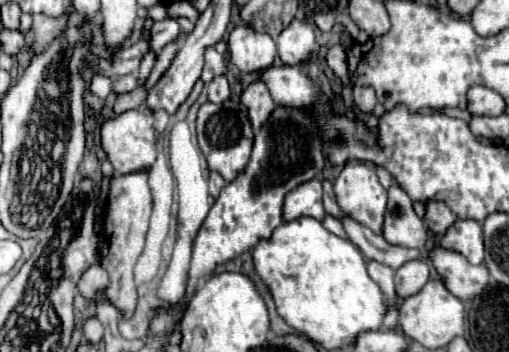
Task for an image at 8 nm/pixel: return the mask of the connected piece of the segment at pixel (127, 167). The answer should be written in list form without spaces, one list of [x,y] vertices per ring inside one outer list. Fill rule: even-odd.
[[[123,111],[101,123],[101,147],[111,161],[115,175],[133,173],[139,169],[149,169],[157,157],[153,147],[153,119],[139,111]]]

